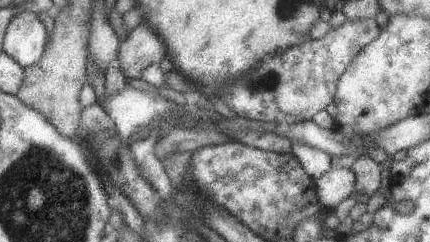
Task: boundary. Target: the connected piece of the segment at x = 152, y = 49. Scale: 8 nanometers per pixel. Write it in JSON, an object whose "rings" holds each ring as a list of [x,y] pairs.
{"rings":[[[139,24],[119,43],[116,61],[125,80],[133,80],[140,78],[143,68],[159,62],[166,55],[160,38],[151,29]]]}

